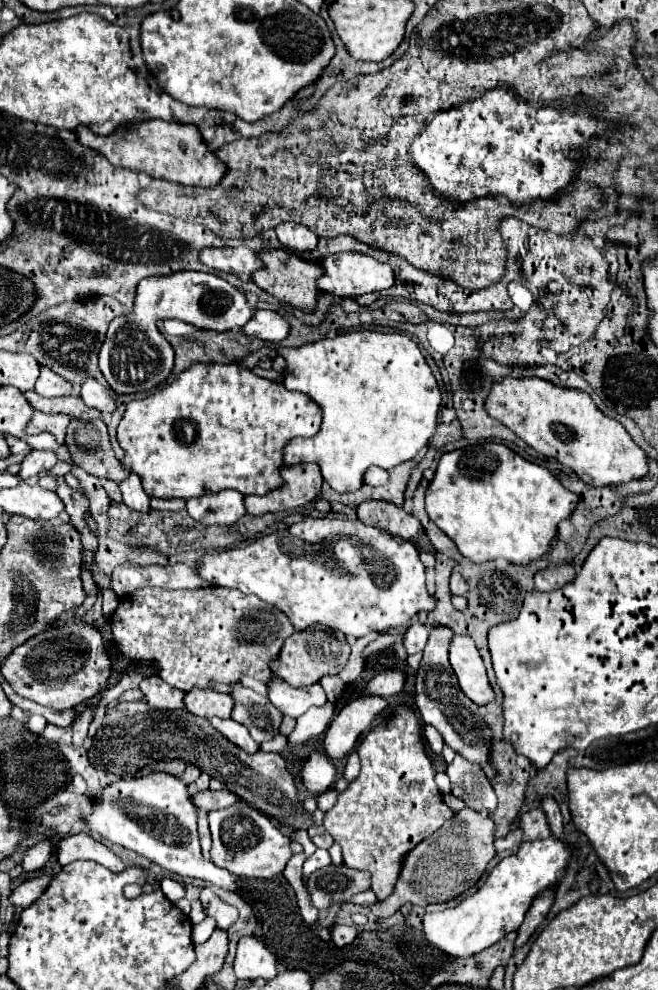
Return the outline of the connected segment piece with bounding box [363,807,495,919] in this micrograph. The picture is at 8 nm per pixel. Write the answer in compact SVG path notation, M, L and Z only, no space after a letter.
M461 809L457 811L439 831L423 839L415 849L407 853L407 859L403 859L403 871L399 873L395 891L385 899L377 901L373 905L363 905L369 913L375 917L391 917L395 911L399 911L405 903L411 905L431 905L431 903L445 903L461 895L465 889L473 887L479 877L483 875L487 863L495 857L493 847L493 821L485 817L483 813L475 809Z

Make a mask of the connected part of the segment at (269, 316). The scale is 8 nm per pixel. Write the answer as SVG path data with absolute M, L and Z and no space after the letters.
M257 309L249 319L249 323L243 327L243 333L271 343L281 343L283 339L287 339L289 331L291 327L283 315L279 315L277 311L263 311L263 309Z

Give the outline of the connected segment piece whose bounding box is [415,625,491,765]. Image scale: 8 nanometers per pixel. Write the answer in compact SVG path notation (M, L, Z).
M437 625L429 631L429 641L423 651L421 667L417 669L417 691L415 691L415 703L419 707L421 719L427 725L433 725L445 739L445 743L455 751L461 753L471 763L485 765L489 755L489 743L491 743L491 731L487 723L483 721L481 709L463 695L461 687L457 685L455 673L451 669L451 663L447 659L449 643L451 643L453 631L445 625Z

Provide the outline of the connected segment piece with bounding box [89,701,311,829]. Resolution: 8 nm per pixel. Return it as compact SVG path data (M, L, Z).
M145 701L131 703L131 713L127 715L107 713L103 727L95 733L89 749L91 765L105 769L119 779L135 775L141 767L159 759L187 759L187 763L195 763L203 773L219 779L229 791L245 799L249 805L273 815L289 829L309 827L307 819L311 819L311 815L301 809L297 787L279 753L265 753L259 749L255 755L247 755L247 751L239 751L239 747L223 739L209 721L193 717L185 709L159 711L157 707L149 707Z

